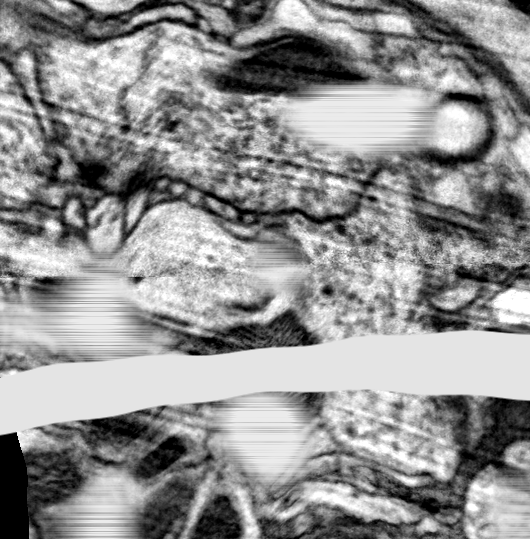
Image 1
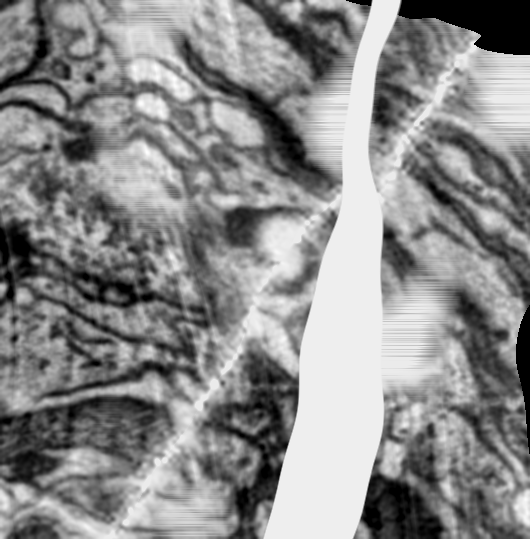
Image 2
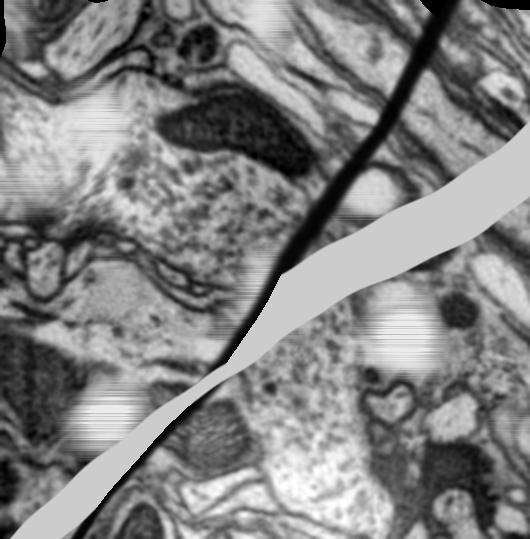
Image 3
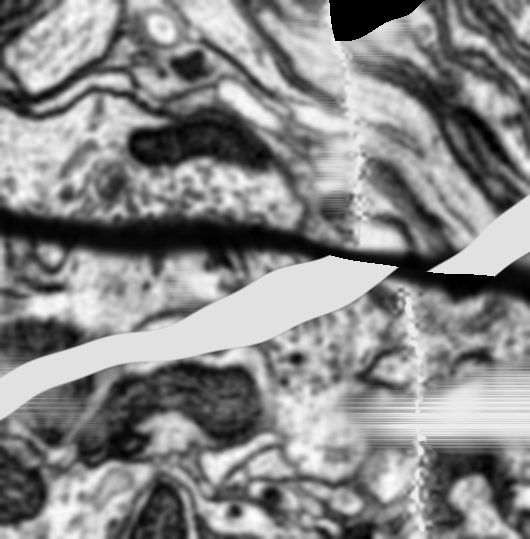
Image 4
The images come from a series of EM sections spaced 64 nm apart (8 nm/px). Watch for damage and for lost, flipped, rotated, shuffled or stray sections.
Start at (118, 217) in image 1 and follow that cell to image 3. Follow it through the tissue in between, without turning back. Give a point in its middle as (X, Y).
(43, 265)

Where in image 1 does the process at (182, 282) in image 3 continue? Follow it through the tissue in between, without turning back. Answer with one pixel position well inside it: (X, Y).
(222, 210)

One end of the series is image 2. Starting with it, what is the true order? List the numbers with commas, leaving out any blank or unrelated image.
2, 4, 3, 1

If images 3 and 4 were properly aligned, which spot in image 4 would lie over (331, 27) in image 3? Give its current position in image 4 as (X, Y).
(307, 52)

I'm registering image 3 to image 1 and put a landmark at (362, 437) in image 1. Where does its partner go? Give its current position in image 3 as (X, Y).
(303, 502)

